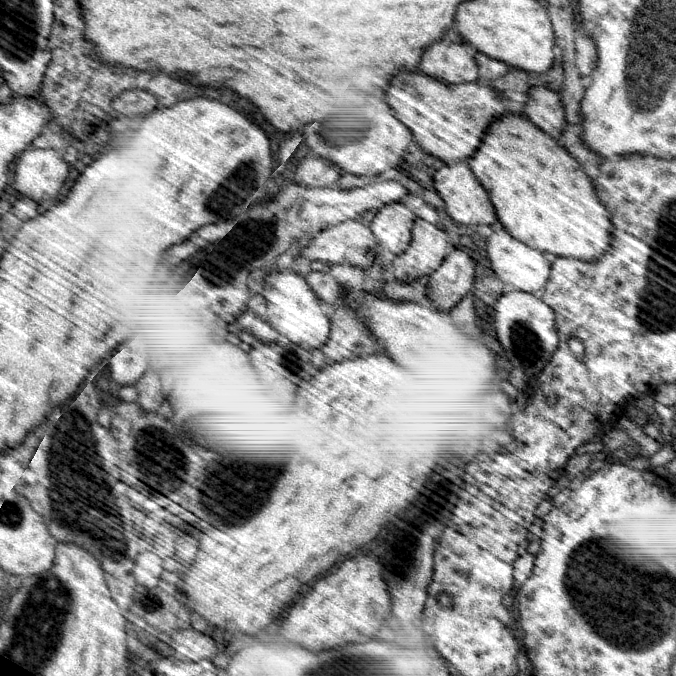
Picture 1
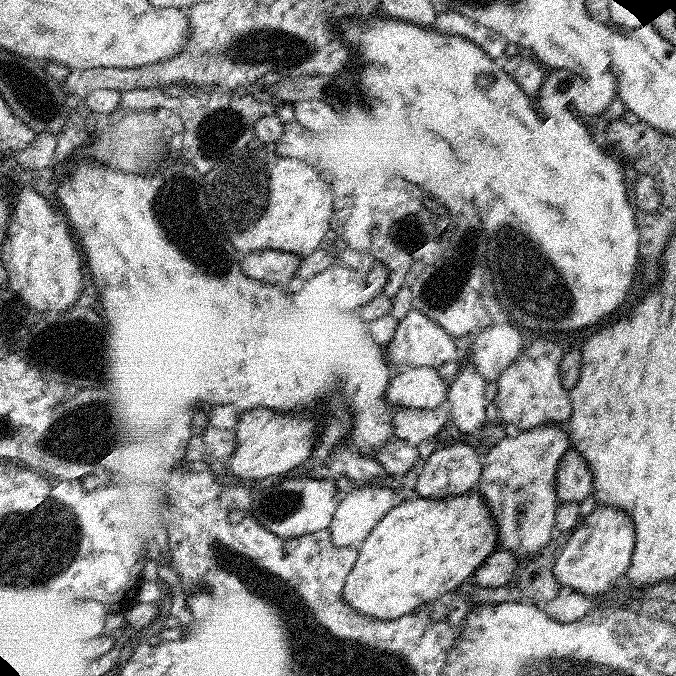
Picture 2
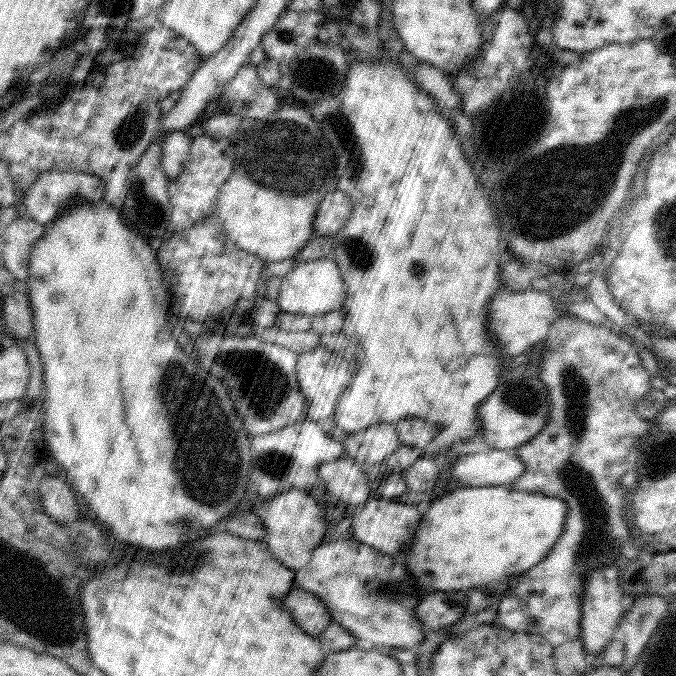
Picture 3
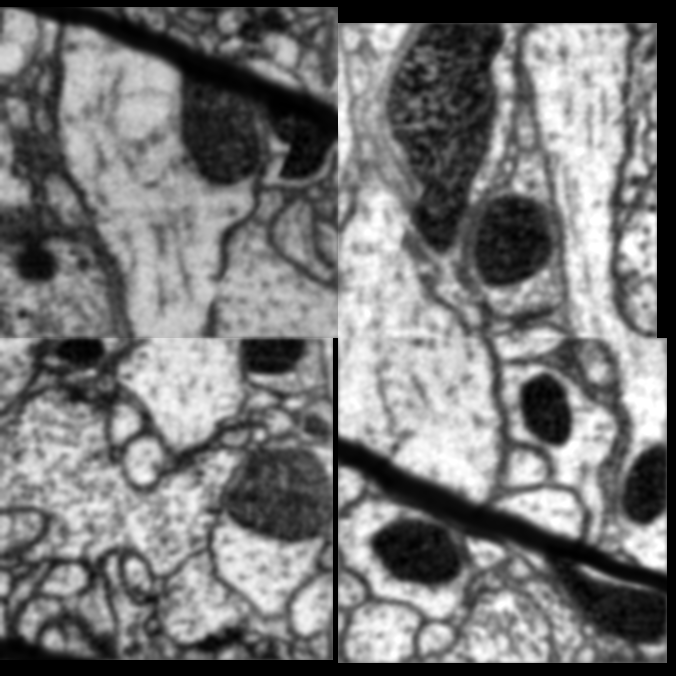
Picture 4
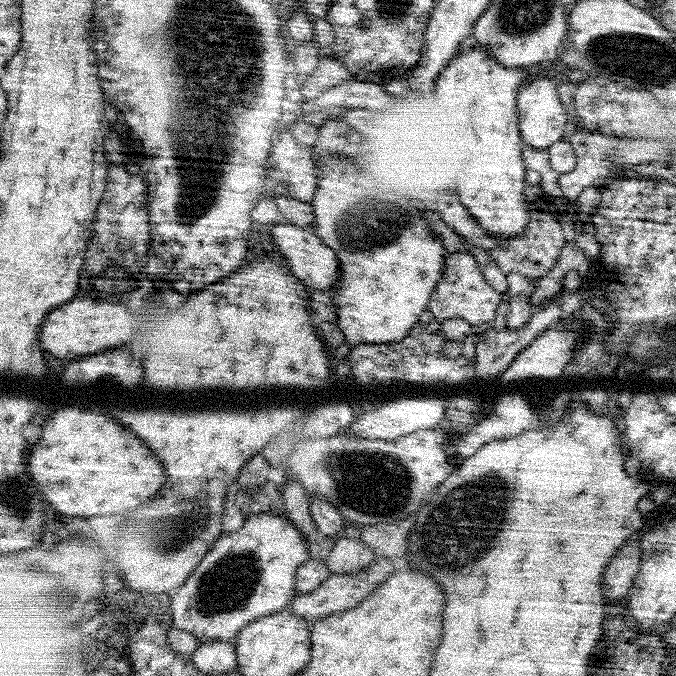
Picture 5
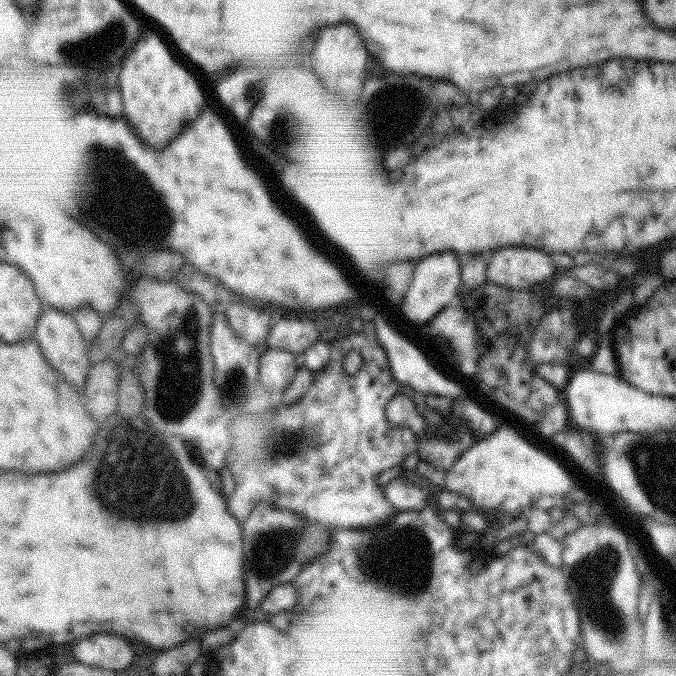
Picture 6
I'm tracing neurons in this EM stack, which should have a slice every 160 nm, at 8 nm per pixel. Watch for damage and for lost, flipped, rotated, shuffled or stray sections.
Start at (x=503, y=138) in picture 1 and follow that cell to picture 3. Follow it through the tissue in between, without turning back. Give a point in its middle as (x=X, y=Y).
(x=472, y=537)

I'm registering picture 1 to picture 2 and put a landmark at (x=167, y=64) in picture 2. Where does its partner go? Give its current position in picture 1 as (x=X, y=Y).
(x=103, y=532)

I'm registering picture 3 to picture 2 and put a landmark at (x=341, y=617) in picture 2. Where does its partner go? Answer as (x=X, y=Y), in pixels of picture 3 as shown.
(x=556, y=523)

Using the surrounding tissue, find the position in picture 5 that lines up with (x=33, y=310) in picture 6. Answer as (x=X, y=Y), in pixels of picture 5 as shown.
(x=276, y=624)

